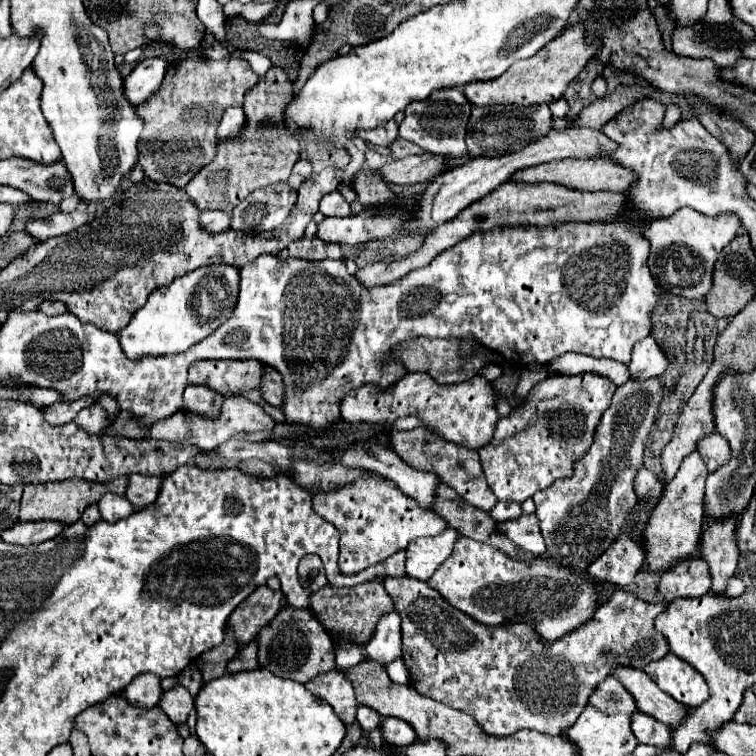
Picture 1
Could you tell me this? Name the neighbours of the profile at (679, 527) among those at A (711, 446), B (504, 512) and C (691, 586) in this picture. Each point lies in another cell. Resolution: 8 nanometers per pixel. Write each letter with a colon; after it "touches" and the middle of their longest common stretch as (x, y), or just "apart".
A: touches (702, 461)
B: apart
C: touches (677, 561)

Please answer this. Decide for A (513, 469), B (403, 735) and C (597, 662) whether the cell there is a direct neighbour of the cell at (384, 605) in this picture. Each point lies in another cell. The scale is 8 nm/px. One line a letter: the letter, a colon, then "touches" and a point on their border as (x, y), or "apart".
A: apart
B: apart
C: touches (388, 594)

